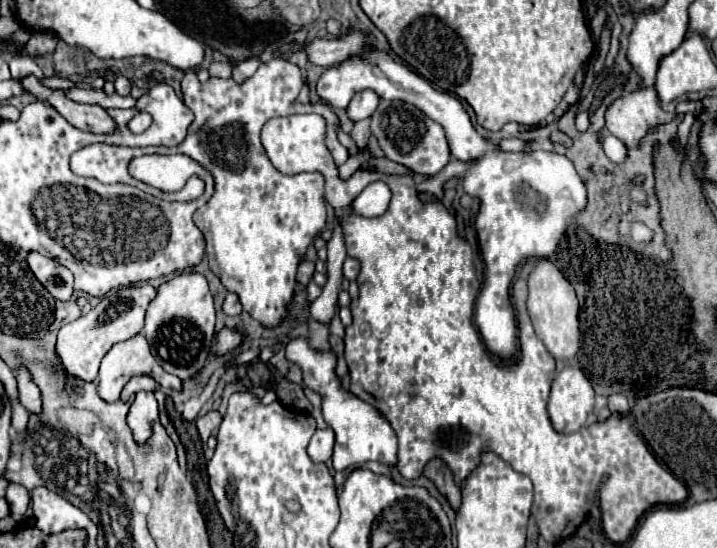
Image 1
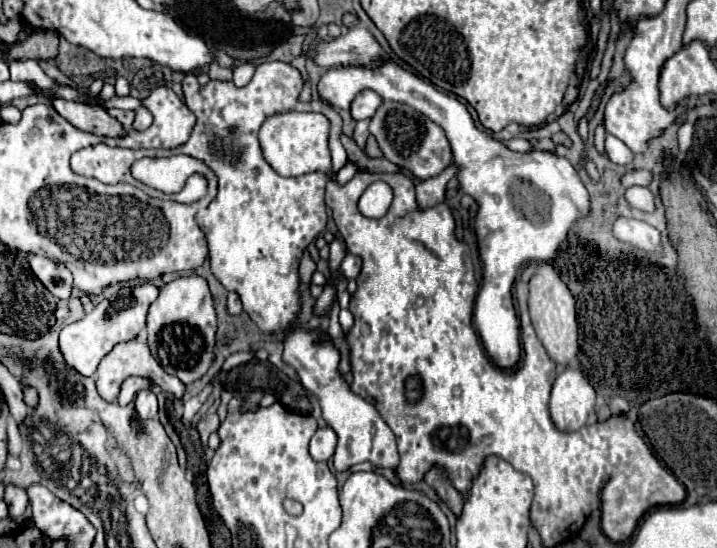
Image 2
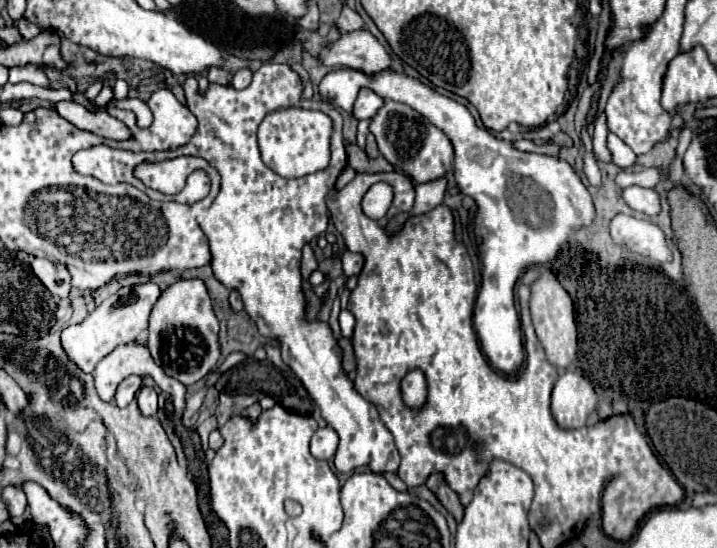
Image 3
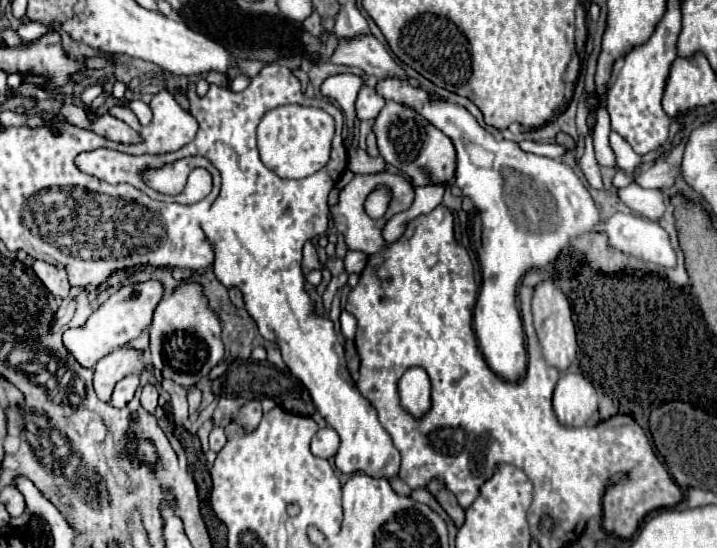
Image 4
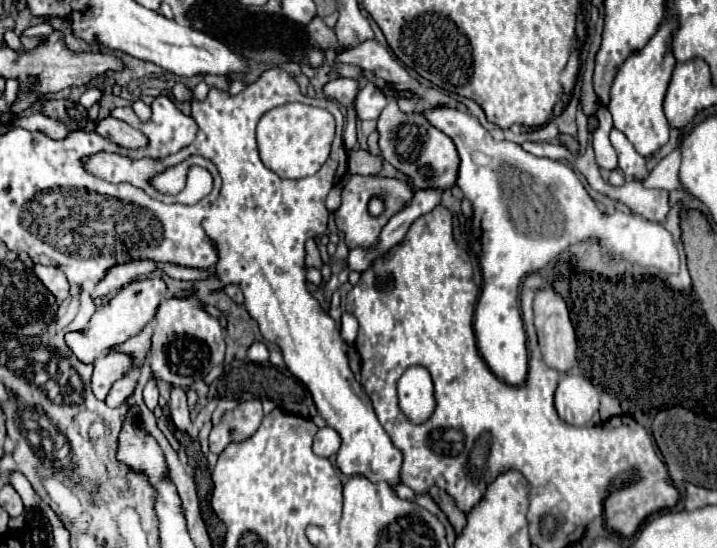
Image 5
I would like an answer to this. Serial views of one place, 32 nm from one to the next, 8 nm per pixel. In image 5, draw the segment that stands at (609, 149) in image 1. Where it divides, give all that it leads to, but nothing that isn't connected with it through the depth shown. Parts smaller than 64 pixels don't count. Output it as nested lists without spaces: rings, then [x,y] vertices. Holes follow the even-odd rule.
[[[612,128],[610,142],[618,152],[618,168],[624,172],[624,176],[636,178],[636,180],[644,180],[650,174],[648,162],[632,148],[630,140],[620,130]]]

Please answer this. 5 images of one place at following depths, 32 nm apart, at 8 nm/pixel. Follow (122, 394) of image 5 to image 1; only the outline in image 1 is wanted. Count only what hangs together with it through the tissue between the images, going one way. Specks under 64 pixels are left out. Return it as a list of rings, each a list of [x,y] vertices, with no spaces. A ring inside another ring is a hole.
[[[134,376],[130,378],[124,388],[122,388],[122,394],[120,394],[120,400],[122,402],[128,402],[128,398],[132,398],[136,392],[140,390],[154,390],[158,384],[150,378],[150,376]]]

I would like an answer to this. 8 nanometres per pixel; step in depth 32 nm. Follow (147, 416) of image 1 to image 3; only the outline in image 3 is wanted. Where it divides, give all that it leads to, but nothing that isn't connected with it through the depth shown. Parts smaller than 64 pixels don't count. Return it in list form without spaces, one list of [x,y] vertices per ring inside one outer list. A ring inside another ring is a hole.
[[[144,386],[140,389],[137,403],[144,416],[156,416],[158,410],[158,394],[152,387]]]

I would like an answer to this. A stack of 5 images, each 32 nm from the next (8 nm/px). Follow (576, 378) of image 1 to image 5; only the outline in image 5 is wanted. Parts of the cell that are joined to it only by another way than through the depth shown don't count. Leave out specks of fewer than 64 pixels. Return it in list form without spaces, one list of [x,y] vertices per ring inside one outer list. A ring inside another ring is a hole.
[[[574,374],[560,378],[556,390],[556,410],[564,422],[584,426],[598,412],[598,406],[600,398],[590,380]]]

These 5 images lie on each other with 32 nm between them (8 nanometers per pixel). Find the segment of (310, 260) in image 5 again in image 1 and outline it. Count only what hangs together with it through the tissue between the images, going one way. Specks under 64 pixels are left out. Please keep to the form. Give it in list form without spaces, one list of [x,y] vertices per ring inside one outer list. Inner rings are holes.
[[[302,260],[300,266],[298,266],[298,282],[306,286],[306,284],[310,282],[312,274],[314,274],[314,262],[310,262],[310,260]]]

